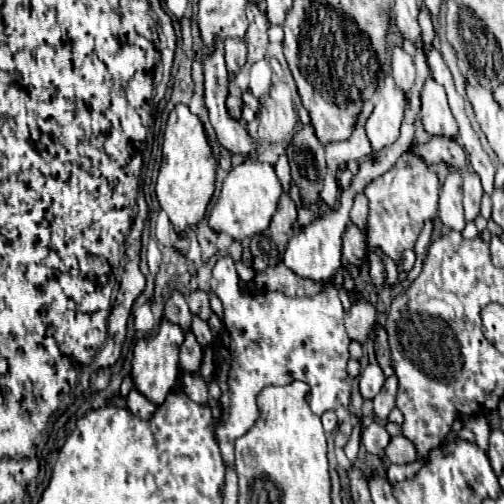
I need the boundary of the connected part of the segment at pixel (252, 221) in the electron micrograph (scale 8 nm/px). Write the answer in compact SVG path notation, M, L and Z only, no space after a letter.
M247 160L235 166L223 180L221 194L209 216L209 228L215 232L225 232L237 242L241 242L243 238L251 238L253 234L259 234L269 226L281 194L283 188L275 174L275 168L269 162Z

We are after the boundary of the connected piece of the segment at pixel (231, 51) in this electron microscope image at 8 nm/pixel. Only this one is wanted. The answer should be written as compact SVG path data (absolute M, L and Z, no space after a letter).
M225 40L225 64L229 70L229 76L233 78L235 72L245 64L247 58L247 46L243 40Z

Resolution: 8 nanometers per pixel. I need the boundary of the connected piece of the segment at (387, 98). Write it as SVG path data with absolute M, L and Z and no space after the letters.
M385 76L375 96L375 110L365 124L367 138L375 152L391 146L399 138L403 112L405 112L403 92L397 88L391 76Z

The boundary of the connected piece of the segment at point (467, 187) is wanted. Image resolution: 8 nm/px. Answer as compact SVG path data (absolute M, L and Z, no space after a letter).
M475 172L463 174L463 208L467 222L473 222L479 216L481 196L483 196L483 188L479 176Z

